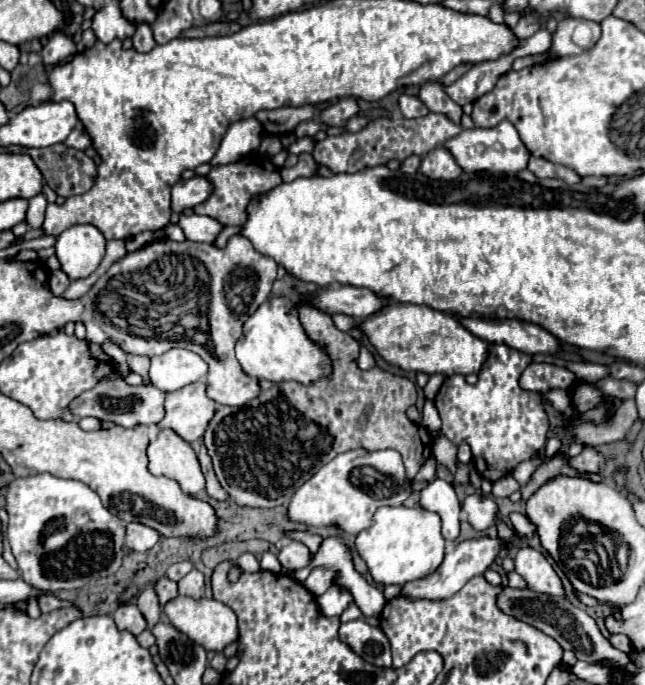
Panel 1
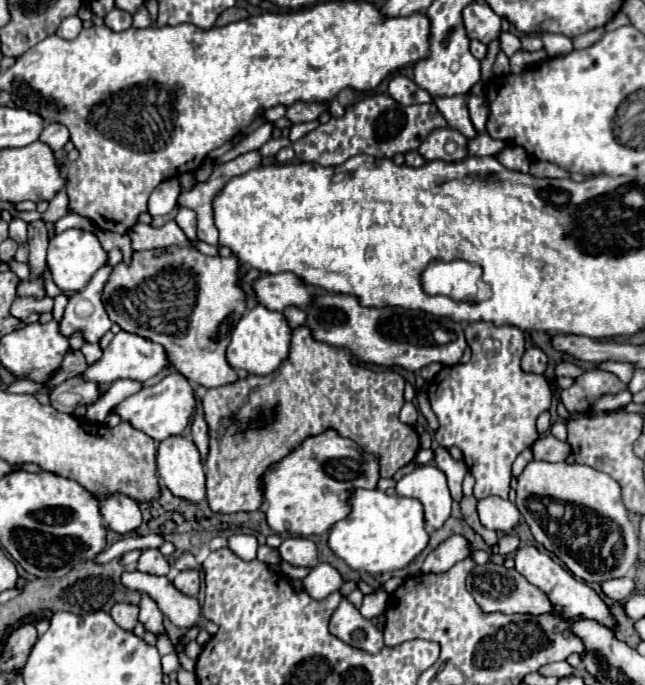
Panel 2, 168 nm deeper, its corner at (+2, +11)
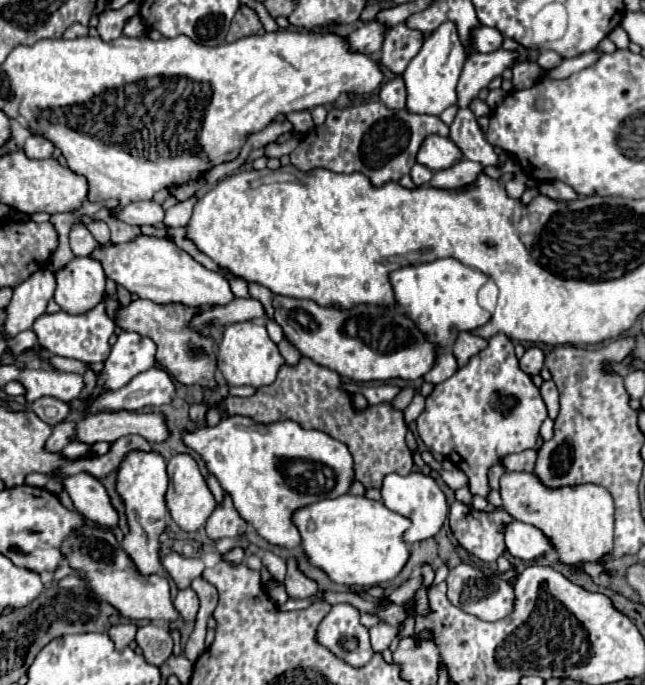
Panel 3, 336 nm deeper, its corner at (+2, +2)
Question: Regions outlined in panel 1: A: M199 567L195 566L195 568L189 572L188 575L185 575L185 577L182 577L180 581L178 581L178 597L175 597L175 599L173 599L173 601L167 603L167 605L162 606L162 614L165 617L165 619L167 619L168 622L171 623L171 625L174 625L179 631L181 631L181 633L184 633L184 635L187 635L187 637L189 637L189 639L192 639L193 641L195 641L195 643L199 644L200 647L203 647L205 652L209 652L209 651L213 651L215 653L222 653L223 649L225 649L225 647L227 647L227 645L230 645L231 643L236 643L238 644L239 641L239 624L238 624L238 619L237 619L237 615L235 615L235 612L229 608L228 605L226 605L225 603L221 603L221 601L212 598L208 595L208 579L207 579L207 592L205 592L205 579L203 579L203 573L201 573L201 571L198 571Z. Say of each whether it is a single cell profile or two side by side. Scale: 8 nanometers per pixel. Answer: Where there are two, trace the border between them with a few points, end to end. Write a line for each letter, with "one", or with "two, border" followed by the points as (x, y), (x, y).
A: two, border (178, 595), (195, 599), (206, 596)

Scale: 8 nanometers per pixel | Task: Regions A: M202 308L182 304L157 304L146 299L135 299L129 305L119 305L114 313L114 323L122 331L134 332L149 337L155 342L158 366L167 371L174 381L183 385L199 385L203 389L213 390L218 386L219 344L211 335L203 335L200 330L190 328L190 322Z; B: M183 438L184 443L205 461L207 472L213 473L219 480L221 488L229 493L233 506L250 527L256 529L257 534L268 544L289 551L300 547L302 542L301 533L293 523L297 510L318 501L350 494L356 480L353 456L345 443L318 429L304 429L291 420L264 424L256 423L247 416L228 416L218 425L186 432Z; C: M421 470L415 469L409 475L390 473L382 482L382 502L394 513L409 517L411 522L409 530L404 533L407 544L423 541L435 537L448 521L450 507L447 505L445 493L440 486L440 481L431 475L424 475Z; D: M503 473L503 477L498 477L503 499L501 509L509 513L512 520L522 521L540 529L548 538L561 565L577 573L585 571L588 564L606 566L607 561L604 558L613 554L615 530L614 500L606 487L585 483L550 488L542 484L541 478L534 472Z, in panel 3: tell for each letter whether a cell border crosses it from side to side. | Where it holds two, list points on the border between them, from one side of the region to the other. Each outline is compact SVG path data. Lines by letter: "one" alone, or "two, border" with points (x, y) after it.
A: one
B: one
C: one
D: one

